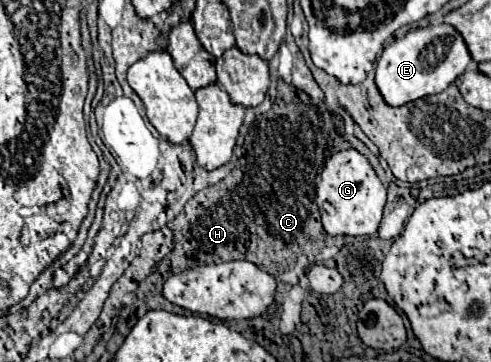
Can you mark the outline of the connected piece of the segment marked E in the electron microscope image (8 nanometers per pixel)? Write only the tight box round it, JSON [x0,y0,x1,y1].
[375,23,471,107]

